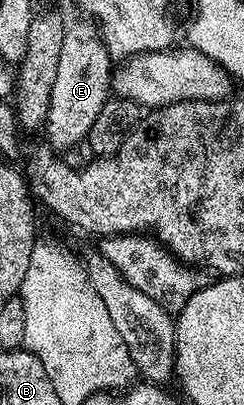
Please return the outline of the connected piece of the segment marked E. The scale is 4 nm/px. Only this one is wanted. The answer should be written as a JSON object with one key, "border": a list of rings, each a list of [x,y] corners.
{"border":[[[79,18],[76,24],[68,23],[65,42],[61,42],[61,59],[57,62],[57,78],[53,81],[45,125],[46,143],[55,150],[82,145],[89,130],[93,130],[93,122],[97,122],[97,114],[101,114],[101,106],[105,106],[112,88],[113,57],[107,53],[98,28],[87,18]]]}

